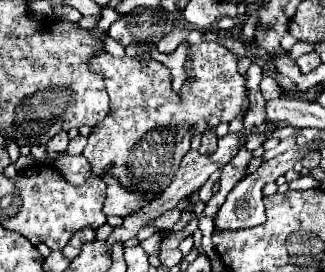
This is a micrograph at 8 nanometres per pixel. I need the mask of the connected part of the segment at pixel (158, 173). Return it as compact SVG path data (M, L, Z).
M202 42L190 46L186 60L188 80L182 88L182 96L176 96L170 86L172 76L164 64L156 60L140 64L128 56L114 58L108 52L100 52L92 60L92 68L104 74L106 90L110 96L110 112L100 124L96 124L96 128L92 128L92 134L88 136L88 146L84 148L84 156L92 168L92 174L110 174L120 182L122 188L128 188L130 192L148 194L150 190L150 196L158 196L164 188L168 188L172 176L180 166L182 156L190 150L190 136L194 130L204 132L204 128L208 126L232 122L234 118L244 116L248 112L248 94L244 90L244 76L238 72L238 60L238 54L230 52L218 42Z

